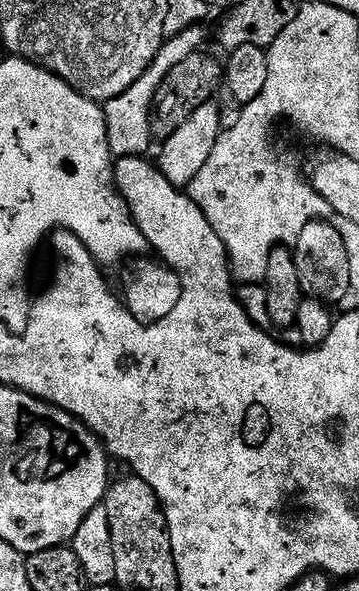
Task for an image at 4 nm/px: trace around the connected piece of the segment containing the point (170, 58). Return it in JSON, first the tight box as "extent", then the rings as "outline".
{"extent":[104,24,206,158],"outline":[[[200,24],[193,25],[181,34],[168,38],[162,45],[159,55],[155,55],[155,59],[147,67],[147,71],[143,71],[143,75],[139,75],[139,79],[135,79],[135,83],[131,83],[131,87],[123,91],[123,95],[115,95],[115,99],[104,102],[107,143],[114,158],[145,157],[148,154],[149,144],[154,144],[155,141],[151,119],[155,95],[163,79],[167,79],[171,67],[179,67],[183,59],[187,59],[192,53],[200,53],[206,48],[205,33],[202,29]]]}

